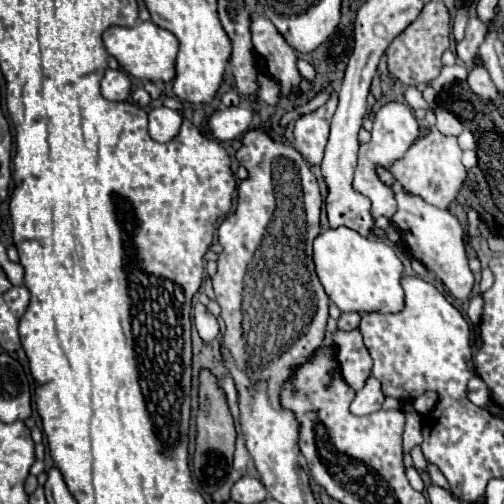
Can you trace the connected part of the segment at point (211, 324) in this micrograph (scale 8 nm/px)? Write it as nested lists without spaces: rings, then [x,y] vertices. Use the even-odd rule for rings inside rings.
[[[199,302],[193,308],[193,320],[195,320],[195,328],[197,328],[199,336],[203,338],[203,342],[211,342],[219,334],[217,318],[213,314],[209,314],[207,308]]]

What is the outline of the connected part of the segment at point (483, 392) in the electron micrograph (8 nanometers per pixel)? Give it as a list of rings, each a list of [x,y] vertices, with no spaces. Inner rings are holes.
[[[473,374],[471,378],[469,378],[469,382],[467,382],[467,398],[473,402],[473,404],[477,404],[477,406],[485,406],[485,404],[489,404],[489,388],[487,388],[487,384],[477,376],[477,374]]]

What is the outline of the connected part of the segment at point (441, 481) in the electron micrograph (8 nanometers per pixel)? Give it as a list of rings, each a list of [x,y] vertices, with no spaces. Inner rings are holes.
[[[427,462],[427,472],[429,472],[429,476],[431,476],[431,482],[433,482],[433,484],[437,484],[437,486],[441,486],[441,488],[449,490],[449,484],[447,484],[445,476],[441,474],[441,470],[439,470],[435,464]]]

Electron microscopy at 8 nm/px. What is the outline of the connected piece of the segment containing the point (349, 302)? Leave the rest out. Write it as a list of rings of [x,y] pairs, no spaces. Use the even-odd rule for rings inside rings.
[[[347,226],[327,228],[313,240],[313,262],[329,300],[341,312],[399,312],[403,308],[403,264],[388,242],[363,237]]]

